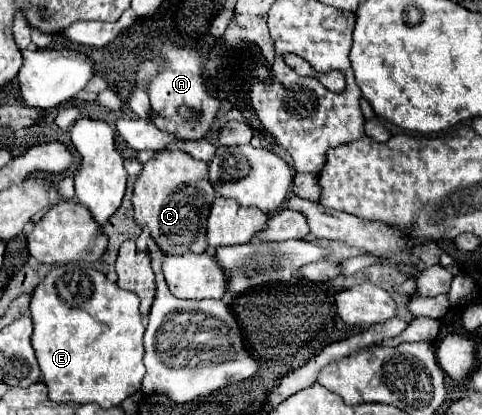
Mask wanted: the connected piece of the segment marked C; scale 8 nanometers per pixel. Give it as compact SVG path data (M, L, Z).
M174 149L156 151L154 157L144 163L142 173L134 183L134 219L150 229L152 239L168 253L204 253L206 243L206 219L216 193L208 181L208 163L194 159L190 153Z

